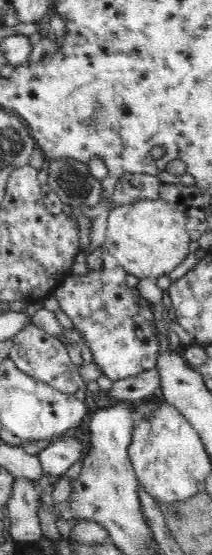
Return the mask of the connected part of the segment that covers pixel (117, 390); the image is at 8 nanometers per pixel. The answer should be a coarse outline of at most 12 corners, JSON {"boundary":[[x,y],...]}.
{"boundary":[[151,368],[114,381],[112,399],[137,402],[159,394]]}

